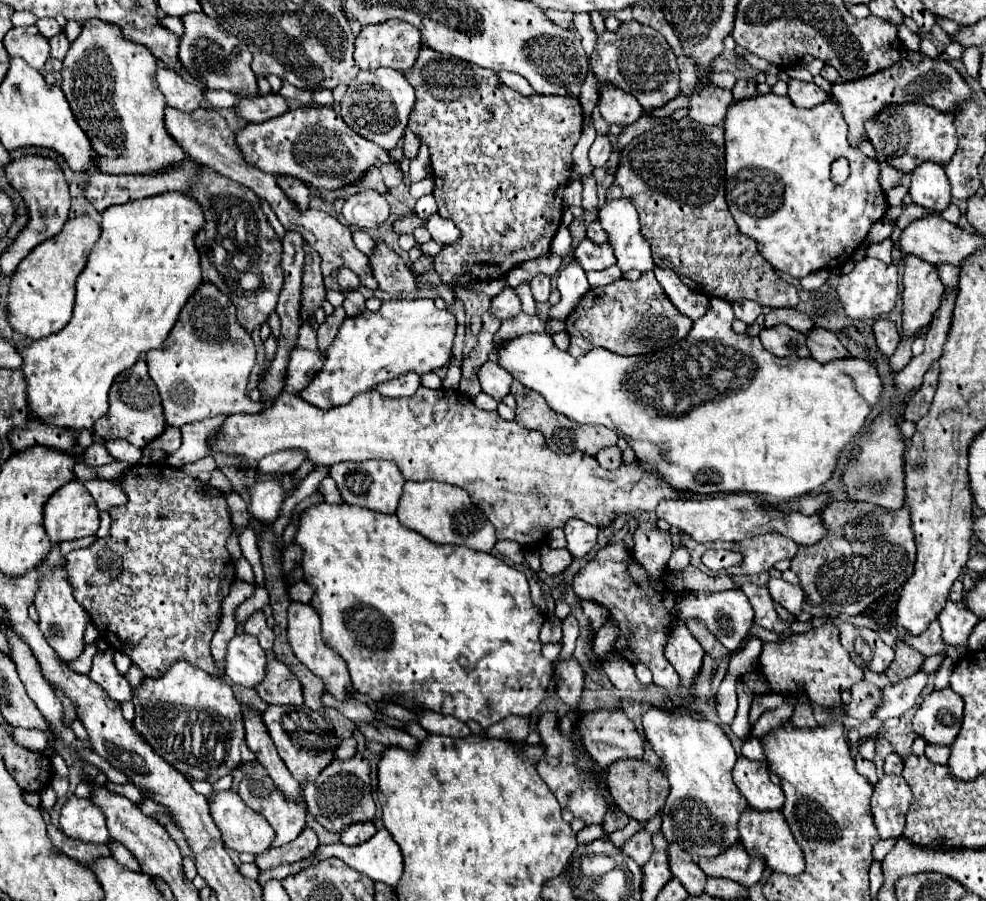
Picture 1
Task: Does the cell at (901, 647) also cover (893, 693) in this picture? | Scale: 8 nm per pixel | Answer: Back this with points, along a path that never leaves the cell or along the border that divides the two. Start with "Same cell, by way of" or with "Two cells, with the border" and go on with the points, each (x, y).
Two cells, with the border (890, 683), (899, 682), (902, 678), (905, 678), (906, 676), (912, 675), (913, 673), (919, 671)

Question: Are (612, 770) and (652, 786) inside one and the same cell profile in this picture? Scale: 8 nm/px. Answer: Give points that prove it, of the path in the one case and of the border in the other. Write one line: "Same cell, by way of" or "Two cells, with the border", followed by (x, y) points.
Same cell, by way of (640, 780), (651, 777)

